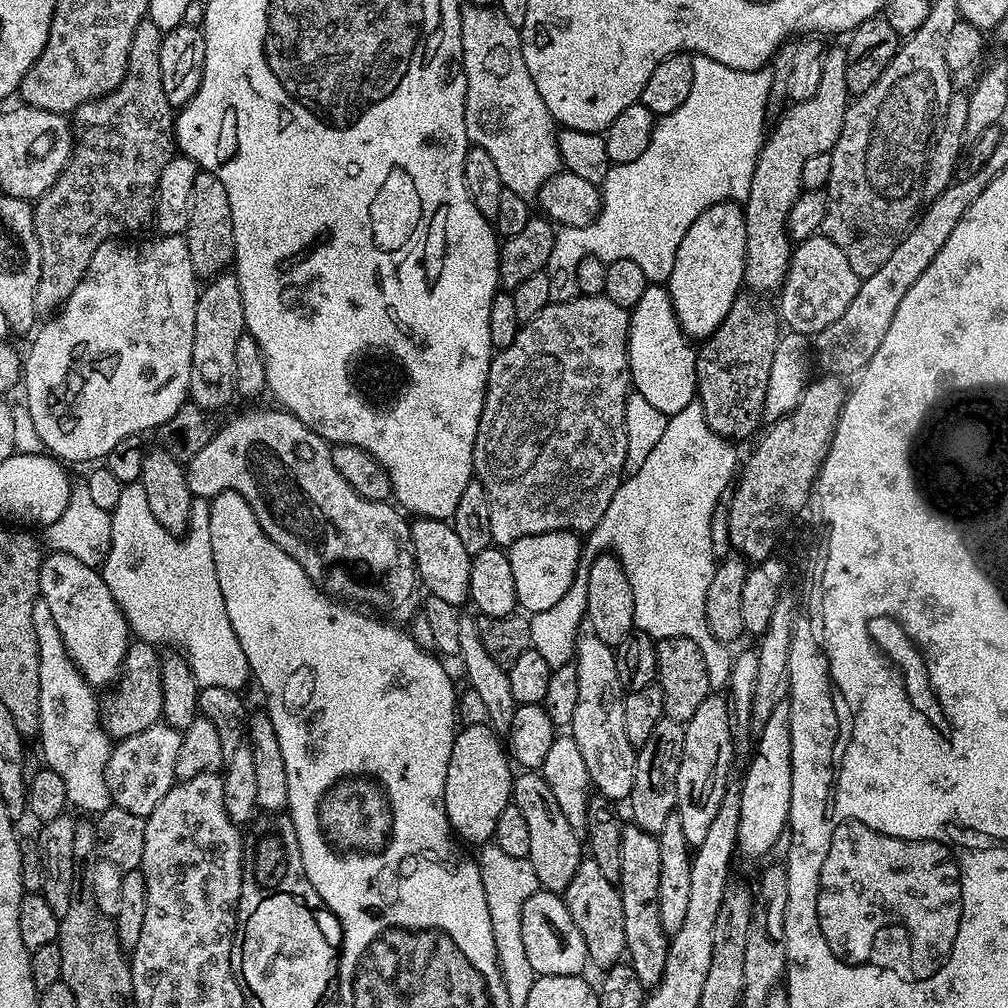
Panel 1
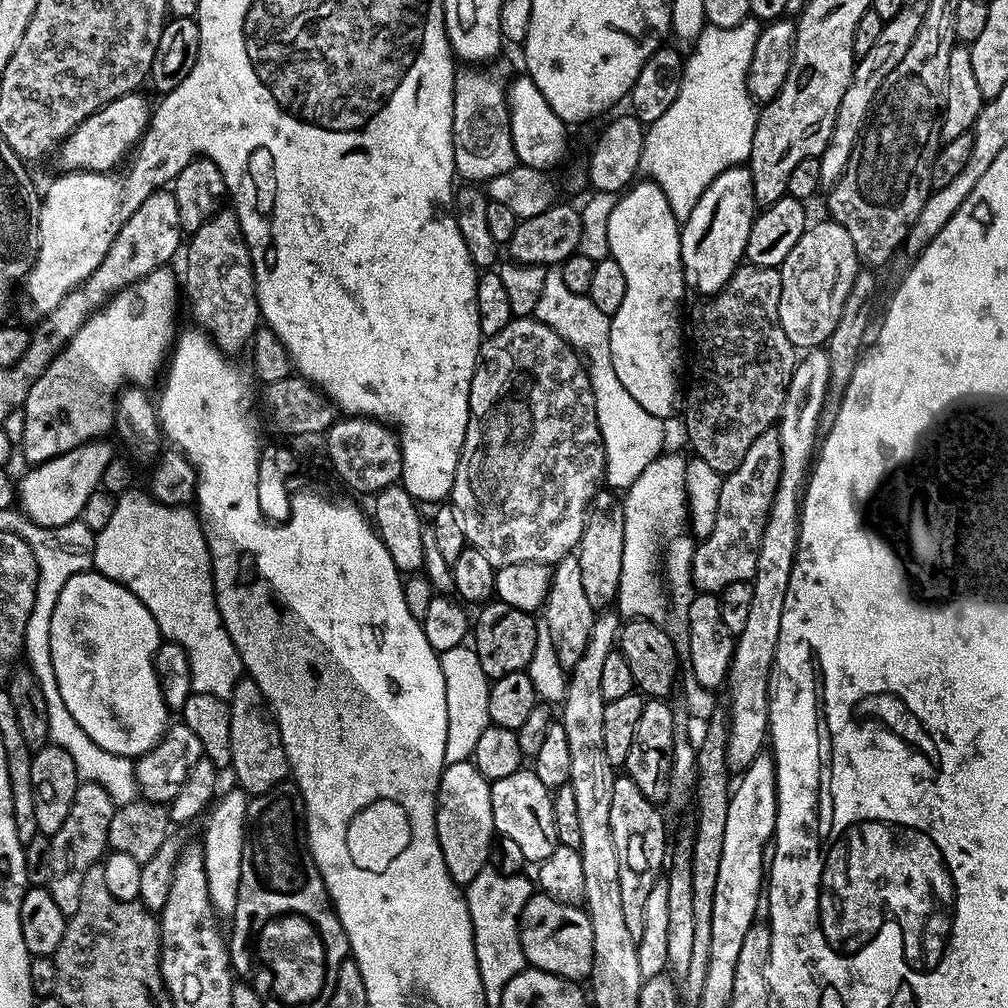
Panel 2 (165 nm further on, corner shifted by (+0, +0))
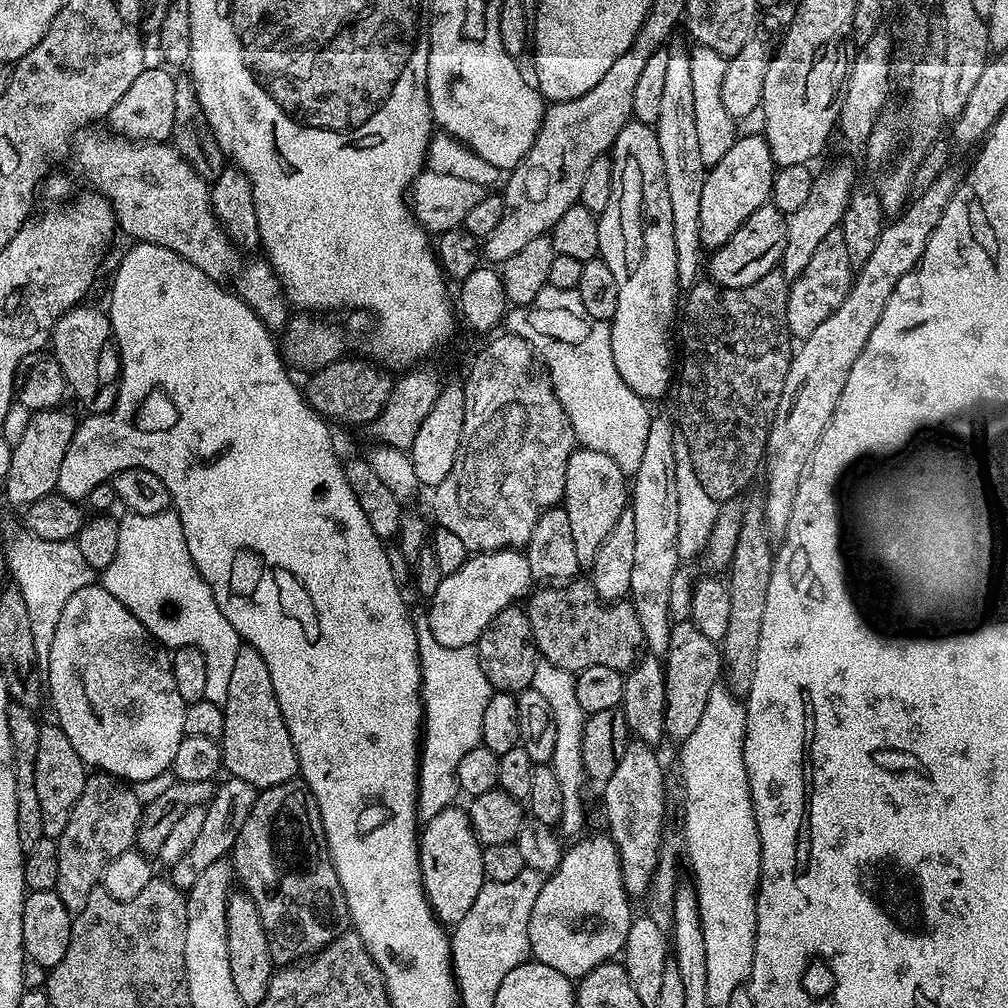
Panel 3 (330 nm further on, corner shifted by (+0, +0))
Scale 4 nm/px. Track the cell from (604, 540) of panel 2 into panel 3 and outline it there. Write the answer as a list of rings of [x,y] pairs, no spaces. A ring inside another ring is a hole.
[[[583,446],[577,447],[570,462],[566,462],[562,506],[570,518],[574,551],[578,554],[578,562],[582,566],[591,566],[594,562],[594,554],[598,554],[610,530],[614,530],[614,522],[622,518],[629,504],[630,484],[625,472],[618,470],[618,462],[614,462],[614,458],[606,458],[606,454],[598,450],[590,450]]]

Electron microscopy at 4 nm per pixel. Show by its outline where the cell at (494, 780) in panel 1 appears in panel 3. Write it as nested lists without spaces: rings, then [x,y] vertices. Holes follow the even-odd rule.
[[[449,806],[438,810],[438,814],[434,814],[434,818],[426,821],[418,836],[420,873],[424,883],[424,893],[428,895],[432,913],[445,926],[455,926],[458,922],[462,922],[462,918],[466,918],[470,906],[474,906],[474,898],[478,898],[478,890],[482,890],[482,886],[486,882],[482,870],[484,849],[474,832],[474,826],[468,817],[467,811],[463,807],[456,807]]]

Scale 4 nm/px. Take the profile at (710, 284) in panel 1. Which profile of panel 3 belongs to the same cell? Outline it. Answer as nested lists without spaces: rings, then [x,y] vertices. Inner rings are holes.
[[[756,134],[741,135],[734,146],[726,150],[725,156],[707,169],[702,186],[702,207],[698,213],[700,243],[705,249],[715,250],[730,242],[734,230],[738,230],[758,206],[769,203],[777,167],[767,140]]]

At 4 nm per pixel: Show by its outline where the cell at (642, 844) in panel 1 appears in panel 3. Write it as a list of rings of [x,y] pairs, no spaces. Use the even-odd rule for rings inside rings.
[[[630,742],[614,774],[602,785],[604,812],[608,815],[607,835],[616,843],[620,865],[626,874],[632,872],[655,873],[659,867],[658,850],[662,844],[664,826],[664,768],[660,760],[644,742]]]

